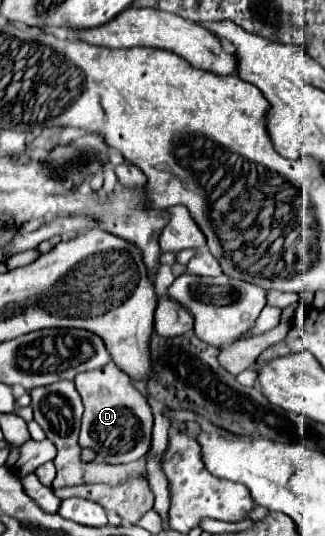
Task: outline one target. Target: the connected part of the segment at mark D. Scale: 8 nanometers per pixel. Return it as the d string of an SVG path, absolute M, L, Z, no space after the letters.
M110 362L100 370L78 374L74 382L84 404L80 448L92 448L106 464L128 464L146 456L152 436L152 412L146 396L130 384L130 378Z

